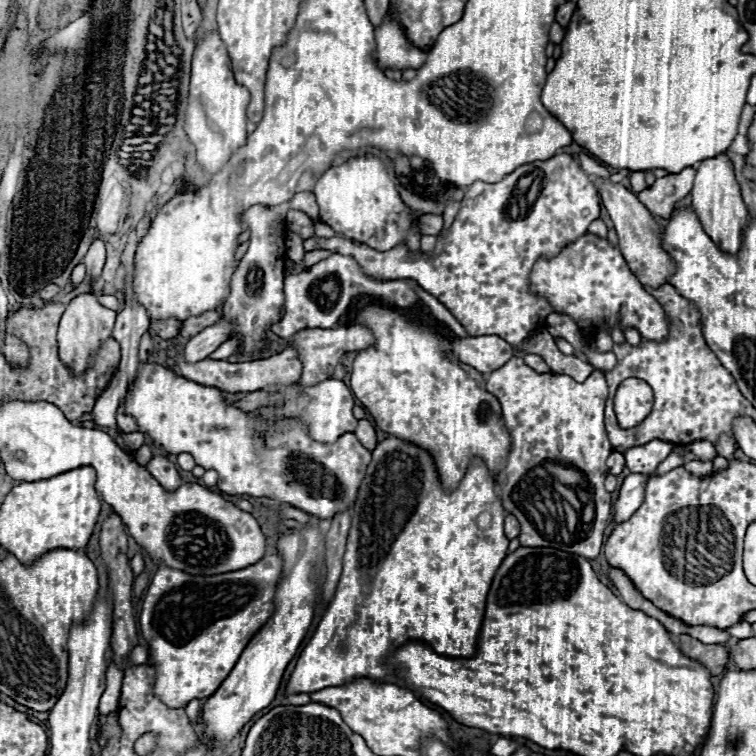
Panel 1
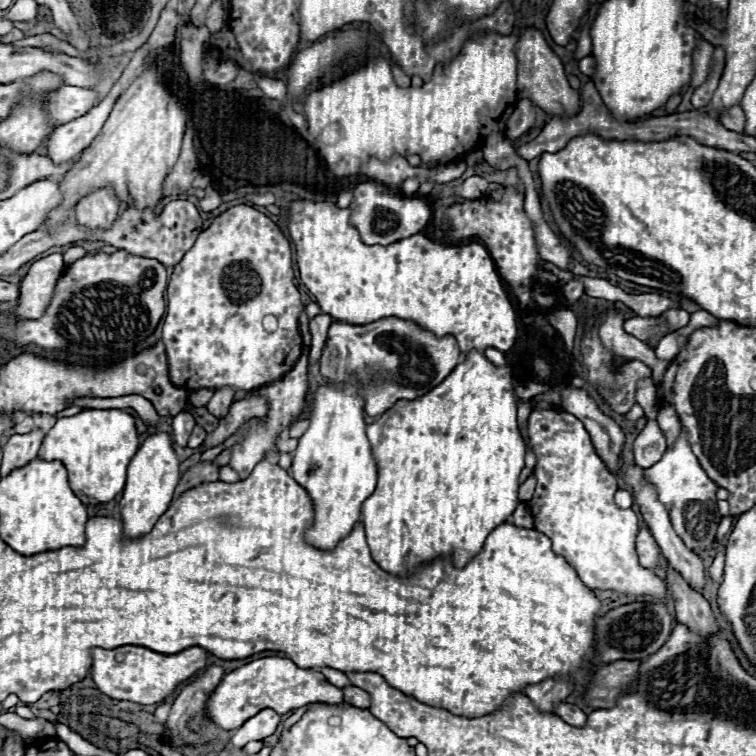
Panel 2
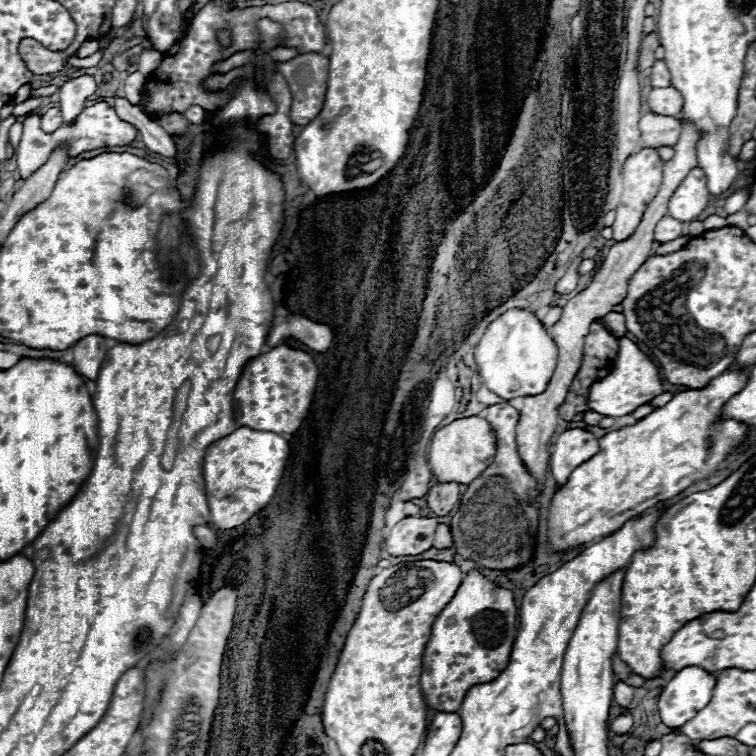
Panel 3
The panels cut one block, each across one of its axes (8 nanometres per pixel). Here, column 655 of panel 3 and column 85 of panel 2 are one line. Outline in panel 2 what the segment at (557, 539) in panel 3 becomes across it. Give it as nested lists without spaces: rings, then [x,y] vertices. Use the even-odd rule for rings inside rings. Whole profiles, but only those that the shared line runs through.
[[[84,410],[70,418],[58,418],[54,428],[44,436],[40,458],[42,460],[60,460],[68,470],[68,484],[72,492],[88,506],[110,502],[116,494],[124,490],[126,484],[126,468],[132,456],[138,450],[138,434],[134,418],[122,410]]]

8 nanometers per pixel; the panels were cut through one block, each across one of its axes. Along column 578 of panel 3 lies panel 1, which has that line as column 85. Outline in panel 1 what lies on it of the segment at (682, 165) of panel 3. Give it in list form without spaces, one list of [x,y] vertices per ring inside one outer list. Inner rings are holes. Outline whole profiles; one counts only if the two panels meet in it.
[[[80,294],[76,296],[64,310],[60,328],[58,328],[58,346],[60,346],[60,360],[72,370],[72,372],[84,372],[92,364],[94,352],[100,348],[100,344],[108,338],[112,338],[116,312],[102,306],[98,302],[98,296],[94,294]]]

